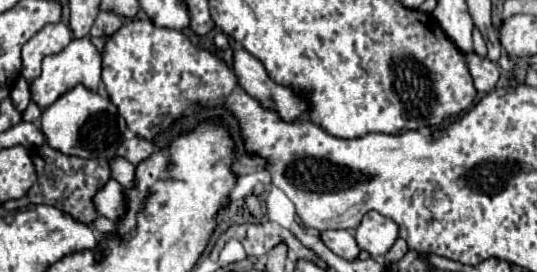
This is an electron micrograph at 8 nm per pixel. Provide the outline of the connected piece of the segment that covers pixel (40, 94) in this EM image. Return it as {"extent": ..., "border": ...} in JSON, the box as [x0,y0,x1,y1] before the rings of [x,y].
{"extent":[30,37,100,109],"border":[[[82,37],[82,39],[72,39],[68,47],[64,47],[60,53],[56,55],[48,55],[44,61],[42,61],[42,73],[40,77],[36,77],[32,83],[30,83],[30,95],[32,95],[32,101],[40,107],[40,109],[46,109],[50,107],[60,95],[64,95],[66,91],[70,91],[72,87],[76,87],[78,83],[86,85],[88,89],[96,91],[98,89],[98,83],[100,83],[100,53],[96,51],[96,47],[90,43],[88,37]]]}

